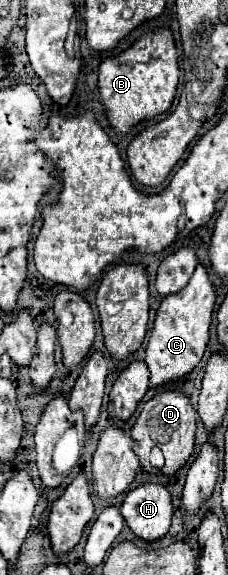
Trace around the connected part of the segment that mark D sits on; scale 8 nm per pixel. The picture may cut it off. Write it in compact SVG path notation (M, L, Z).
M178 390L162 392L156 398L152 398L150 402L144 404L144 408L142 408L142 412L136 420L136 426L130 430L130 436L134 440L132 450L140 458L142 470L150 472L150 464L148 464L150 450L158 444L158 438L166 438L164 440L166 444L160 444L160 450L166 458L162 474L164 476L174 476L188 462L188 458L194 452L194 432L196 432L196 412L194 412L190 400L188 400L188 396L184 392L178 392Z

